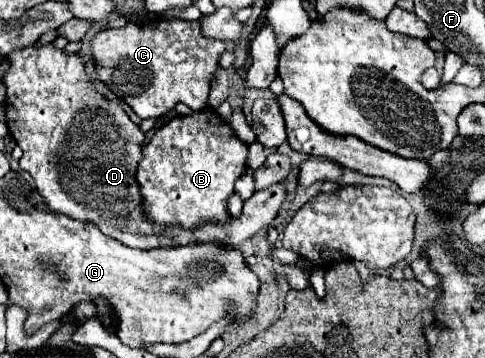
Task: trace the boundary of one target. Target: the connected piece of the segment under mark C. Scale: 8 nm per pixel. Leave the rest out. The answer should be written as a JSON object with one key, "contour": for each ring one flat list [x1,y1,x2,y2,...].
{"contour":[[157,20,155,24,129,22,123,28,99,32,91,42,97,78,127,102,139,118,159,118,179,102,185,102,191,110,203,110,209,98,209,82,223,50,225,44,221,40,201,36,199,24,185,20]]}

